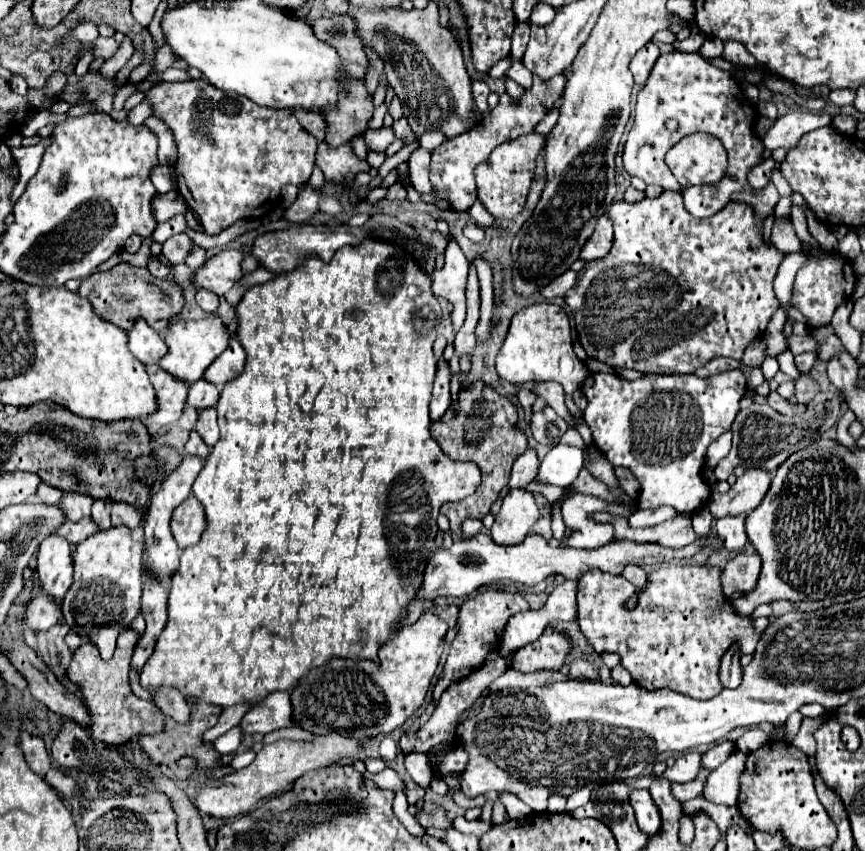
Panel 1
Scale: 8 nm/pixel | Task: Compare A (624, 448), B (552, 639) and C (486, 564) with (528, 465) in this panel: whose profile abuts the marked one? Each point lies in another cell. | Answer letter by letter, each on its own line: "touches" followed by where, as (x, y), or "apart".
A: apart
B: apart
C: apart

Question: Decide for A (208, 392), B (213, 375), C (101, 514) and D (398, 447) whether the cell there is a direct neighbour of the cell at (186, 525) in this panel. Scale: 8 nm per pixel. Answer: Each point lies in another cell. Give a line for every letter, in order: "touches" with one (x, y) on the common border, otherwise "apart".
A: apart
B: apart
C: apart
D: touches (205, 519)

